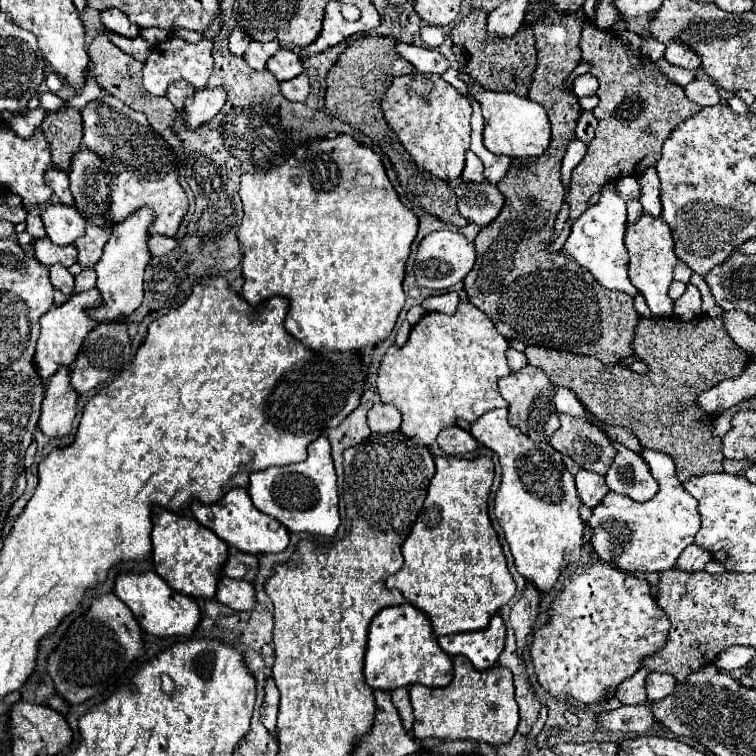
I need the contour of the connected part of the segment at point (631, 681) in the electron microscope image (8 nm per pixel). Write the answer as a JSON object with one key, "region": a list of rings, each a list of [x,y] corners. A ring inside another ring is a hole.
{"region":[[[640,668],[632,678],[628,678],[626,682],[622,682],[616,690],[616,698],[622,702],[622,704],[642,704],[642,702],[648,702],[646,700],[646,690],[644,690],[644,682],[646,682],[646,676],[650,672]]]}

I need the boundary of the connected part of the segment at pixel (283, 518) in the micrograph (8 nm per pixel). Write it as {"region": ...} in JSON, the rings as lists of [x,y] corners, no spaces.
{"region":[[[326,436],[316,438],[308,446],[308,458],[300,464],[268,468],[264,472],[250,474],[248,494],[252,504],[282,522],[290,532],[308,532],[318,536],[332,538],[340,524],[338,516],[338,486],[336,486],[336,470],[330,454],[330,442]]]}

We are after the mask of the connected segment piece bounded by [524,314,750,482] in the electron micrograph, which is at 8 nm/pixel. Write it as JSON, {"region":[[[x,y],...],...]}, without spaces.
{"region":[[[700,314],[698,318],[692,318],[688,322],[682,322],[680,318],[642,318],[635,327],[635,337],[632,343],[635,357],[638,357],[649,367],[648,374],[636,374],[622,366],[606,366],[600,360],[592,356],[578,356],[564,350],[552,350],[542,346],[528,346],[524,350],[528,362],[532,366],[542,368],[548,378],[562,388],[568,388],[578,394],[578,398],[588,406],[588,410],[604,424],[608,426],[622,426],[630,428],[642,448],[650,450],[662,450],[662,454],[670,454],[670,458],[676,464],[676,478],[680,482],[686,482],[692,476],[698,474],[712,474],[722,472],[722,440],[714,434],[714,420],[716,416],[706,414],[698,406],[698,394],[714,388],[718,382],[726,378],[738,378],[742,370],[748,364],[748,354],[728,336],[722,318],[710,318],[706,314]]]}

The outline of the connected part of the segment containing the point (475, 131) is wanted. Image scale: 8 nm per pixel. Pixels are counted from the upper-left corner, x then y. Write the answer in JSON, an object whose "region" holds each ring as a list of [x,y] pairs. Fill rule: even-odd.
{"region":[[[468,96],[470,104],[472,104],[472,142],[470,142],[470,150],[484,162],[484,176],[488,182],[496,184],[498,180],[504,178],[508,166],[510,166],[510,158],[506,156],[496,156],[492,152],[488,152],[482,146],[482,130],[484,130],[484,118],[482,118],[482,108],[480,104]]]}

